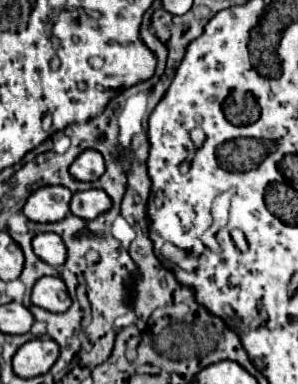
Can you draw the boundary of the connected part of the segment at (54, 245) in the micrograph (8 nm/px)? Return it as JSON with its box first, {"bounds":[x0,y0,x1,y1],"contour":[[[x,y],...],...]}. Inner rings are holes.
{"bounds":[33,232,67,266],"contour":[[[53,232],[37,234],[33,238],[33,250],[35,250],[35,254],[43,262],[47,262],[51,266],[61,266],[67,260],[67,248],[65,248],[65,244],[63,244],[61,236],[53,234]]]}

